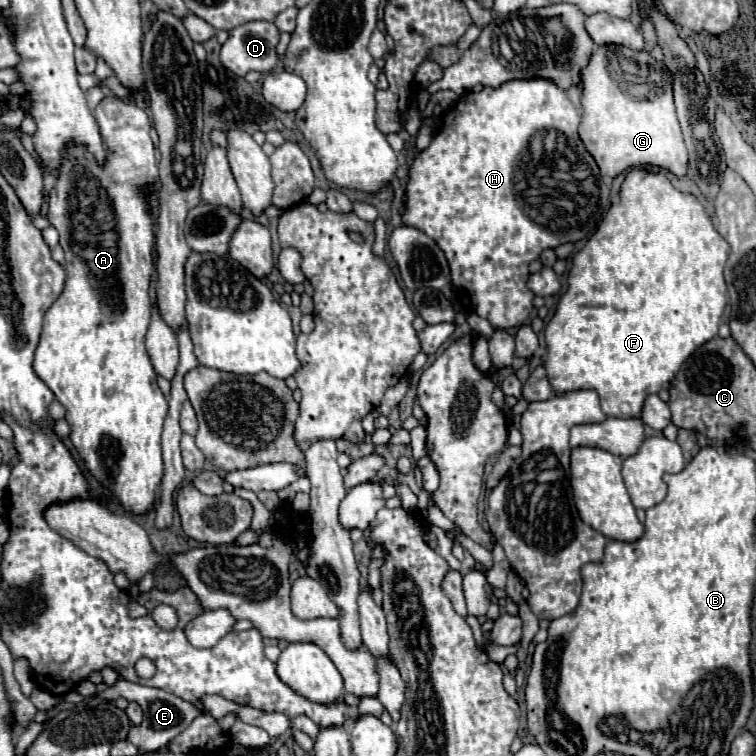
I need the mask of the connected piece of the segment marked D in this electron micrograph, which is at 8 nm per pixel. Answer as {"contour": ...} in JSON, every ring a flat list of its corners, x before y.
{"contour":[[248,22,234,30,220,50,222,64,236,76,246,76,248,72,270,72,276,62,276,44,280,32,272,22]]}

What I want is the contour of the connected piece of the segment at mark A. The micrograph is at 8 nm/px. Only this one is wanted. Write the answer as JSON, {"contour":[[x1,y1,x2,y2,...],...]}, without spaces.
{"contour":[[106,96,94,110,94,118,98,122,104,146,106,146,106,160,104,166,100,166,100,162,92,162,92,154,88,154,88,150,84,150,84,146,72,146,72,150,68,150,68,154,64,154,64,162,60,162,60,178,56,178,54,188,50,190,50,198,48,198,48,222,50,226,54,226,60,234,60,246,64,248,66,254,66,284,64,290,60,294,60,298,48,308,46,316,44,316,44,328,40,334,40,344,36,348,36,358,34,358,34,370,38,374,38,378,42,378,48,388,54,392,56,400,66,408,66,420,72,426,72,434,70,440,76,446,76,450,80,452,80,456,84,458,88,470,94,474,96,480,100,480,100,484,104,488,110,488,116,498,122,502,122,506,134,514,142,514,146,512,152,502,154,502,154,494,156,488,162,480,162,472,164,472,164,462,162,462,162,428,164,428,164,420,168,416,168,402,164,398,164,394,160,392,158,384,156,384,156,372,152,368,150,356,146,352,144,346,144,338,152,320,152,298,148,294,150,290,150,278,154,272,154,258,152,258,152,246,154,246,154,224,156,218,152,214,152,206,148,202,148,196,152,192,160,190,160,180,158,180,158,162,154,158,154,146,150,140,150,120,146,116,146,112,142,108,138,108,136,104,128,102,128,100,120,100,116,96]]}

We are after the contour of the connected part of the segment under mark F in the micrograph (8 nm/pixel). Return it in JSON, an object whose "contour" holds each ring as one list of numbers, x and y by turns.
{"contour":[[634,168,628,170,622,188,620,188,620,202,612,204,610,210,606,212,604,220,600,222,598,230,594,236,586,242,586,246,574,256,572,260,572,270,568,274,568,288,560,297,560,302,556,306,554,316,546,324,544,338,548,344,548,360,544,362,548,380,556,392,570,392,570,390,580,390,580,388,592,388,598,392,602,410,606,416,616,416,616,418,632,418,640,416,644,398,648,394,658,392,660,388,668,388,670,380,682,366,682,362,704,342,712,340,718,334,720,326,720,316,722,316,726,306,726,282,724,282,724,264,728,260,728,242,718,234,714,228,706,208,700,204,700,200,692,194,680,192,672,186,668,176,664,172,650,172,644,168]]}

